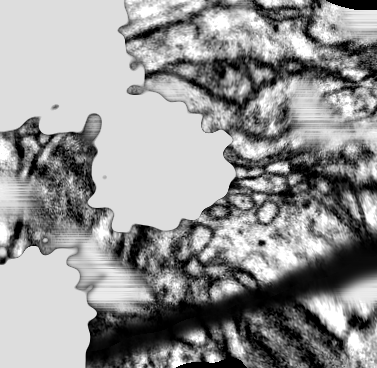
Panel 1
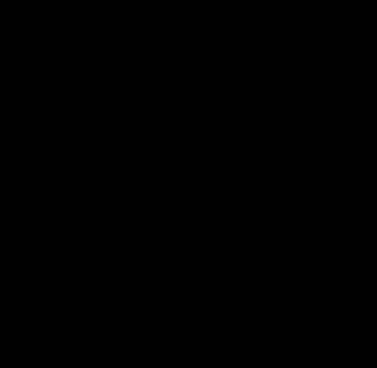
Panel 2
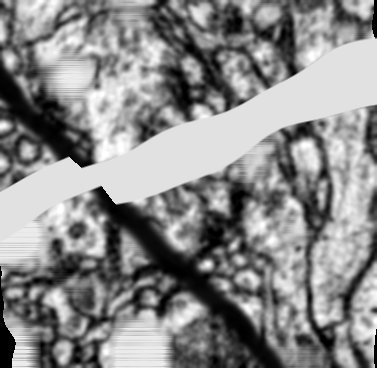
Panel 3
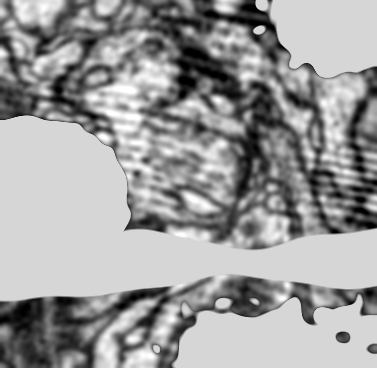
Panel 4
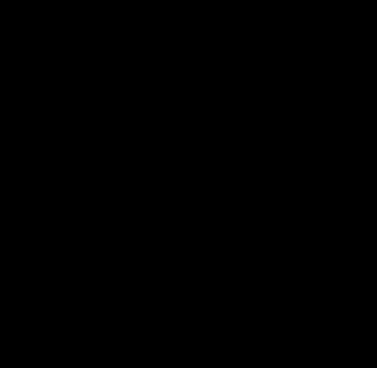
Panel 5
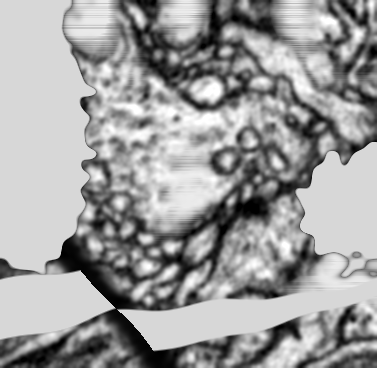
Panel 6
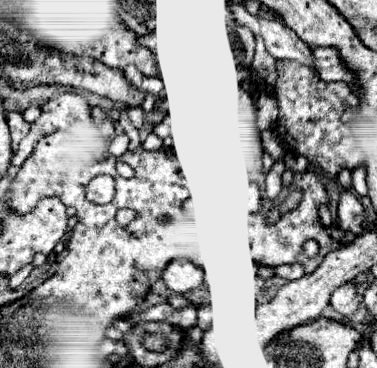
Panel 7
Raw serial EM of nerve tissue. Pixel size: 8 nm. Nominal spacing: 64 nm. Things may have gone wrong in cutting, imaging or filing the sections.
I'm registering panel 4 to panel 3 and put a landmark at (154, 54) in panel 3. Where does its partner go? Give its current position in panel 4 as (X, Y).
(167, 57)

